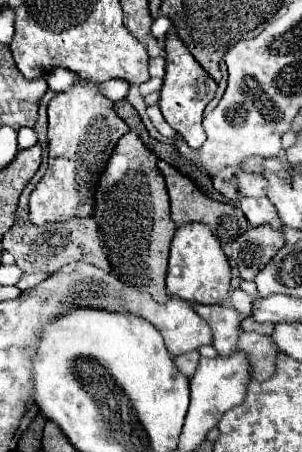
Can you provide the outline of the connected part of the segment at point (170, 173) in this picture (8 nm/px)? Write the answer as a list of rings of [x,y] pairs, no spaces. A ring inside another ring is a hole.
[[[159,160],[159,170],[163,172],[165,182],[167,182],[167,190],[169,190],[169,198],[171,198],[171,218],[177,226],[183,226],[189,222],[201,222],[211,228],[211,232],[221,240],[221,244],[233,242],[239,234],[243,234],[247,230],[247,218],[241,214],[241,210],[237,206],[211,200],[187,176],[177,172],[171,164],[167,164],[163,160]]]

